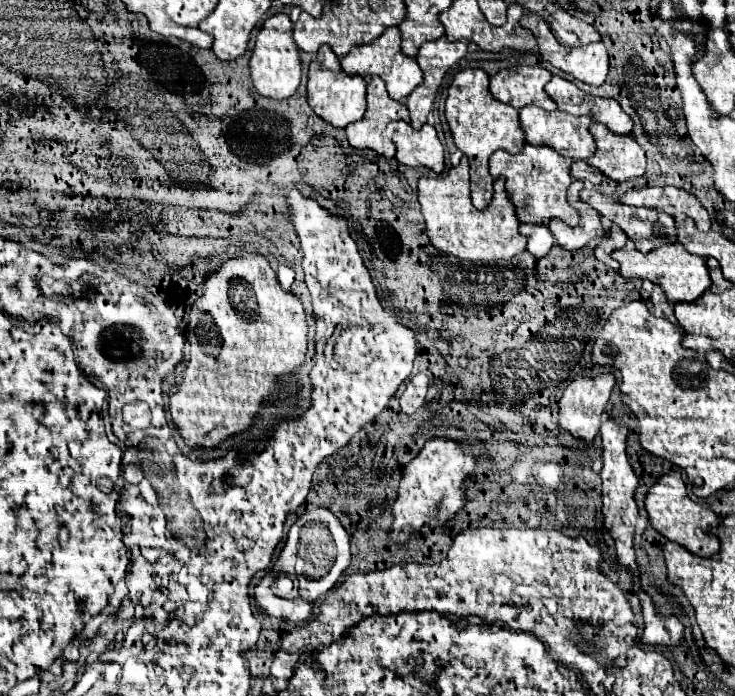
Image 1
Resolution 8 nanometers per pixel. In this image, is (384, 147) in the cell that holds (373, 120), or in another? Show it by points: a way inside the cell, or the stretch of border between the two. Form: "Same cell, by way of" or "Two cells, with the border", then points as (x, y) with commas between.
Same cell, by way of (374, 135)

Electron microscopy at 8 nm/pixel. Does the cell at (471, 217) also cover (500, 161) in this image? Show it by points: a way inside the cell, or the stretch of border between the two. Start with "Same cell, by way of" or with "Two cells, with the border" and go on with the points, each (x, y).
Two cells, with the border (496, 180), (499, 178), (505, 179), (505, 188), (507, 189), (508, 199), (511, 201), (517, 220), (521, 224)

